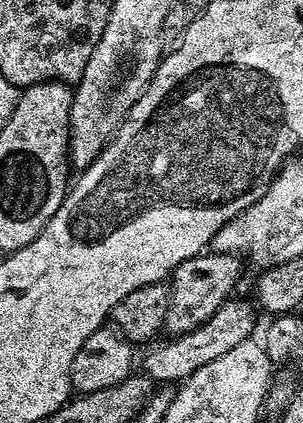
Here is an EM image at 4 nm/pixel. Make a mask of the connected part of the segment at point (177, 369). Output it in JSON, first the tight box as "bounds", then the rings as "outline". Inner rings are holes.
{"bounds":[144,300,254,384],"outline":[[[236,300],[224,302],[215,312],[215,316],[211,316],[211,320],[204,322],[199,328],[186,334],[166,337],[166,342],[154,341],[148,347],[150,350],[145,354],[144,373],[157,384],[173,384],[169,382],[180,384],[195,372],[199,372],[199,368],[203,368],[203,364],[211,364],[211,360],[216,360],[219,356],[231,352],[231,348],[235,348],[235,344],[250,341],[254,337],[254,307],[250,306],[245,302],[236,302]]]}

